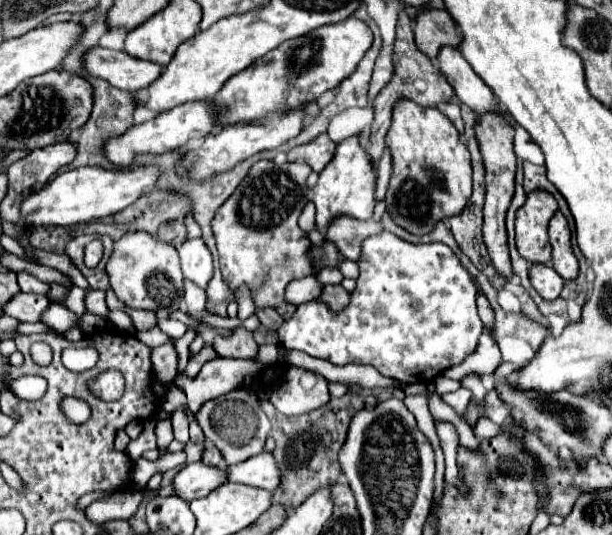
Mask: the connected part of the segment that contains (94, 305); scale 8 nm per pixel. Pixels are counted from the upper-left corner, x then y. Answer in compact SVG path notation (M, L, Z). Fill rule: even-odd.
M89 291L87 297L85 297L85 307L87 307L89 313L95 313L95 315L99 315L101 319L107 321L105 329L109 329L109 326L113 326L113 324L109 322L109 317L107 317L107 315L109 315L109 307L107 307L107 303L105 303L105 291Z

